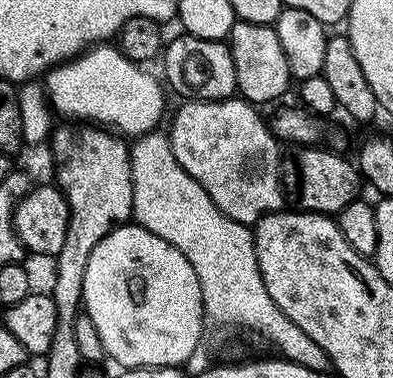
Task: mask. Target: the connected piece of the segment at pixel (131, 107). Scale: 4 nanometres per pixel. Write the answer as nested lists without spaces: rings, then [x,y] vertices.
[[[97,44],[92,48],[79,53],[68,62],[53,67],[43,78],[43,87],[47,95],[47,102],[58,114],[66,114],[69,120],[88,120],[93,124],[100,124],[105,128],[112,128],[122,135],[140,136],[158,129],[157,121],[165,110],[165,94],[162,83],[148,74],[148,69],[142,68],[138,63],[127,60],[123,52],[113,44]]]

